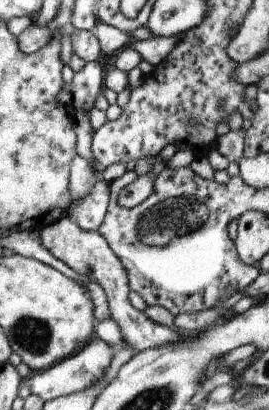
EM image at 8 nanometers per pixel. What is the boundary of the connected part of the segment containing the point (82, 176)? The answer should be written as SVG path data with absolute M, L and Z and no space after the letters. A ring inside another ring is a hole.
M77 154L71 162L71 170L69 170L69 198L71 198L71 206L77 204L81 198L91 194L91 188L97 186L97 182L101 182L101 170L97 170L97 162L95 158L81 158L81 154Z

